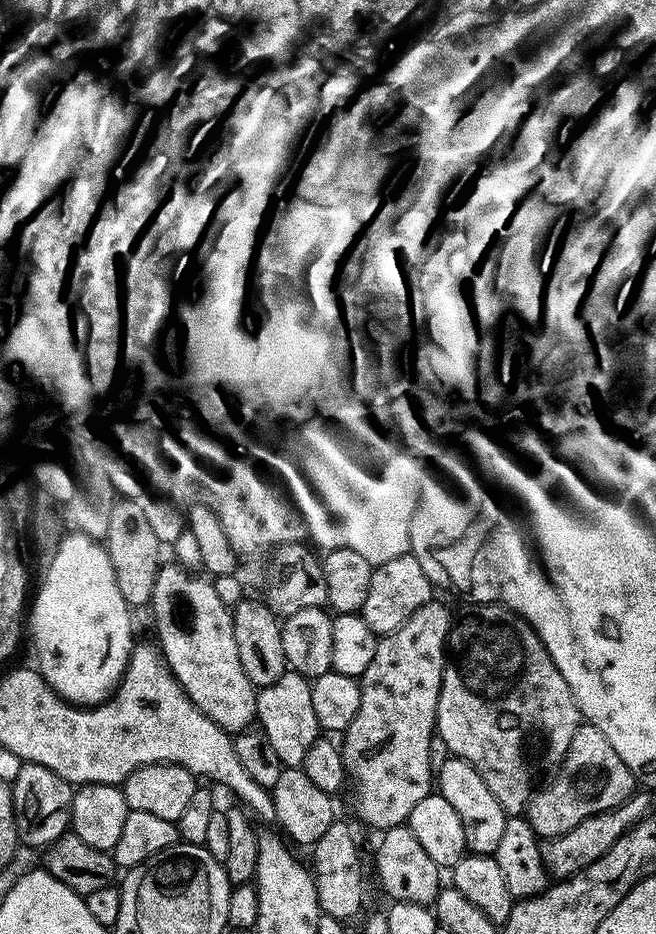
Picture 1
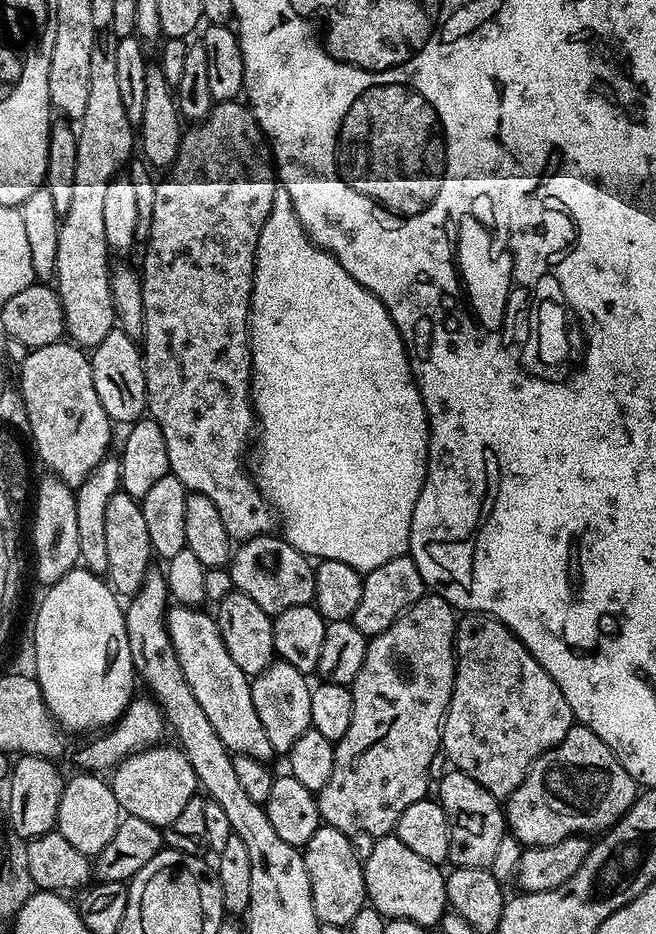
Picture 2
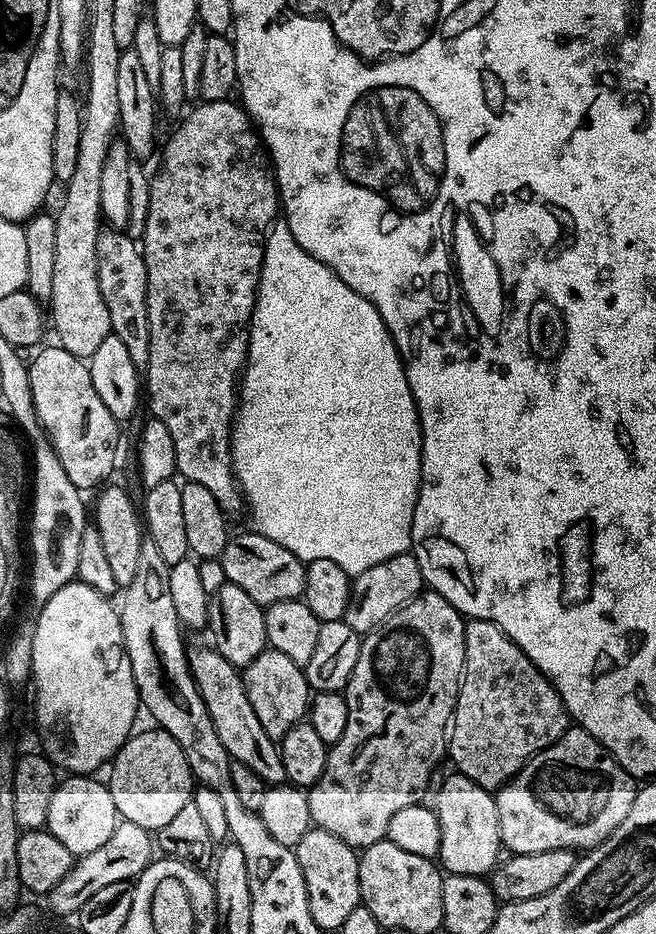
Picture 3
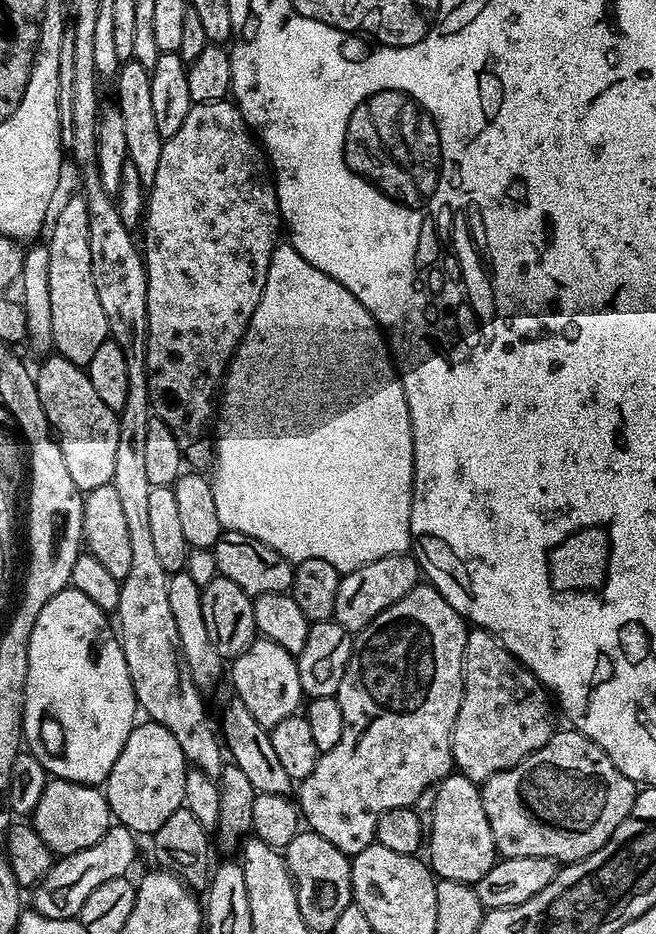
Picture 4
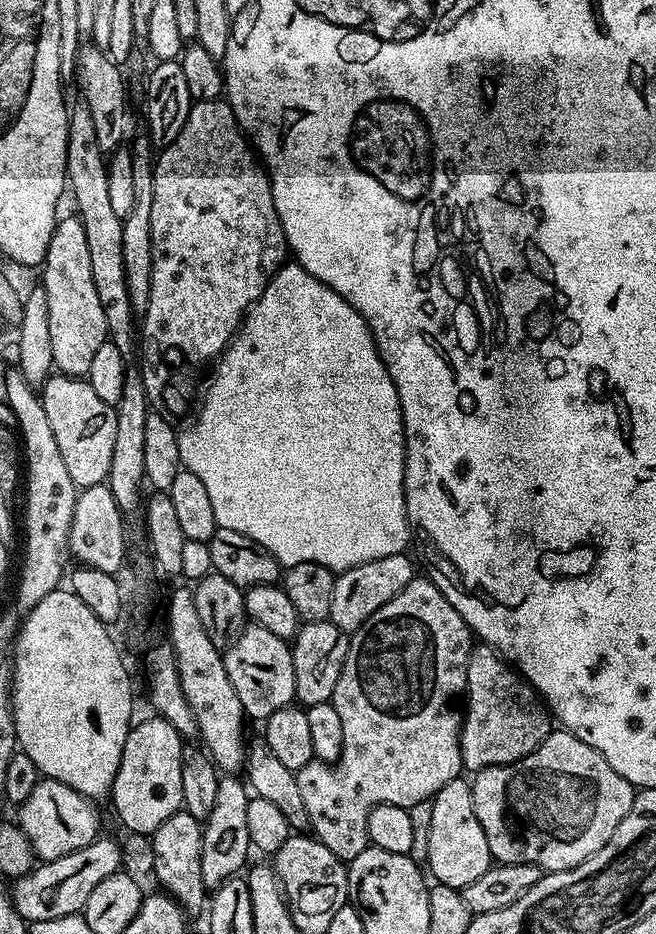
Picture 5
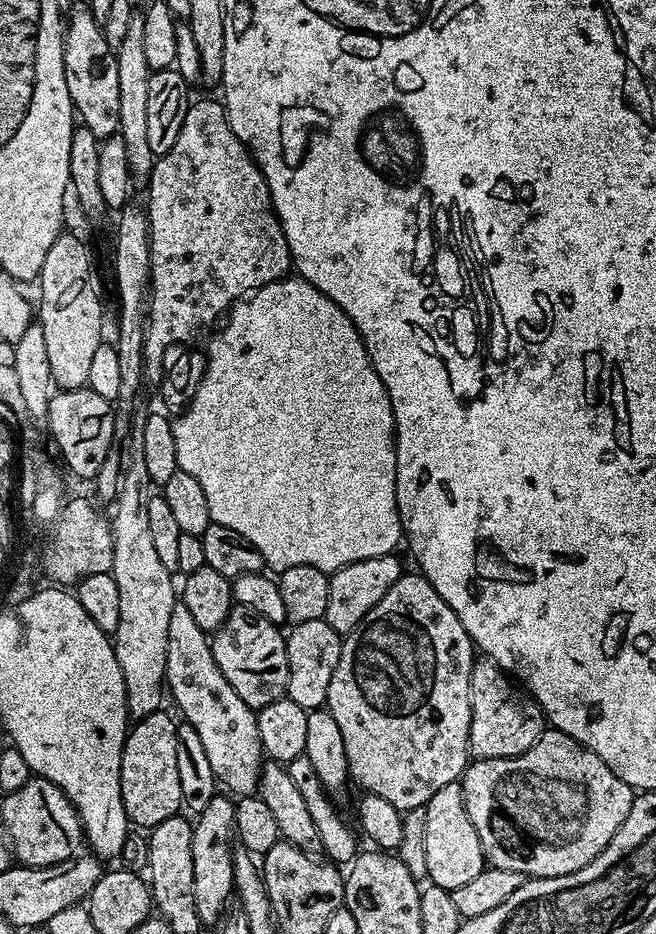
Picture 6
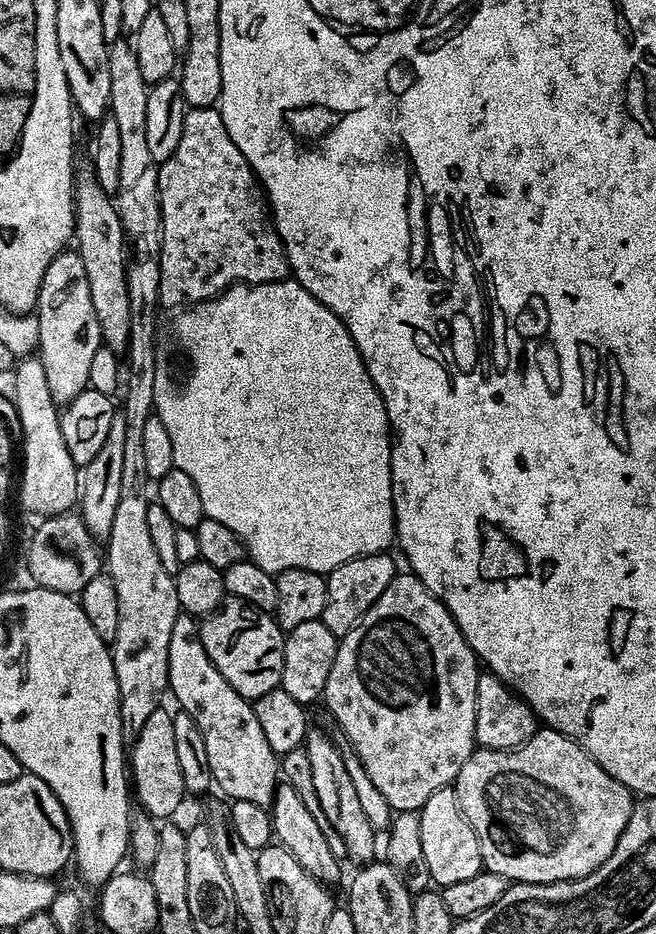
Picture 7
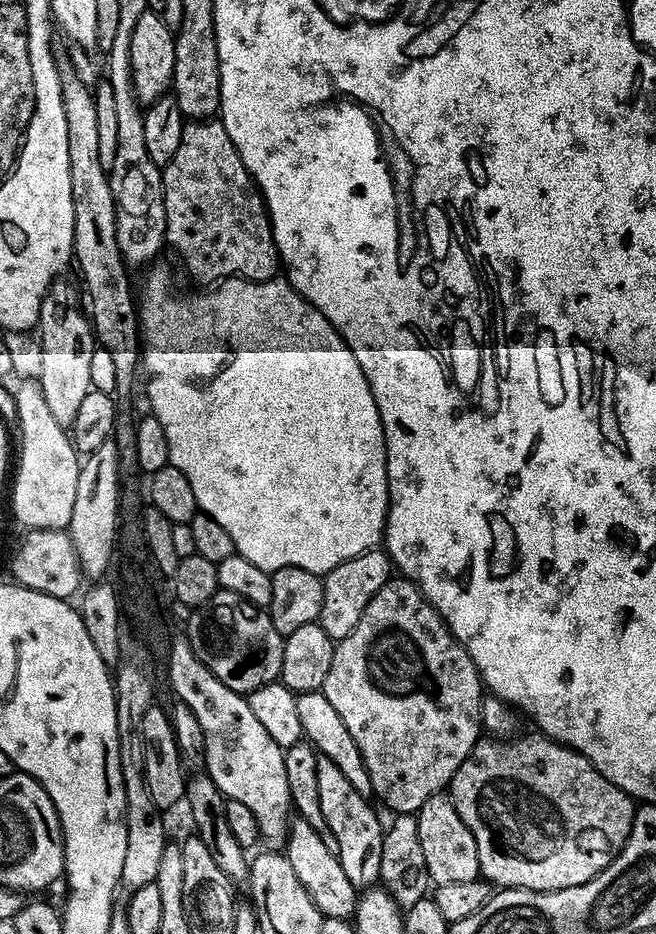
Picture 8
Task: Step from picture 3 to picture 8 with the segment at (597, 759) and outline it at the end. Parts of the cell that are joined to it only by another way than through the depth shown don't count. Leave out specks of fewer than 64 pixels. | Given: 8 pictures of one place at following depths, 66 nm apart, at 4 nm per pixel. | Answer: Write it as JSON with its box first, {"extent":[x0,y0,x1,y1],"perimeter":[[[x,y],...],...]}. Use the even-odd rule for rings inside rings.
{"extent":[450,734,637,892],"perimeter":[[[543,734],[536,736],[517,735],[515,738],[481,738],[477,741],[469,756],[458,766],[450,785],[450,795],[454,806],[458,810],[458,818],[466,822],[466,830],[474,834],[474,846],[478,846],[478,862],[480,863],[480,876],[493,886],[505,888],[525,888],[535,892],[553,892],[562,890],[566,886],[582,886],[582,882],[590,882],[622,850],[622,846],[628,840],[632,829],[632,819],[636,817],[637,805],[631,796],[624,793],[614,782],[606,779],[594,765],[582,754],[578,754],[565,744],[559,744],[557,740],[549,740]]]}

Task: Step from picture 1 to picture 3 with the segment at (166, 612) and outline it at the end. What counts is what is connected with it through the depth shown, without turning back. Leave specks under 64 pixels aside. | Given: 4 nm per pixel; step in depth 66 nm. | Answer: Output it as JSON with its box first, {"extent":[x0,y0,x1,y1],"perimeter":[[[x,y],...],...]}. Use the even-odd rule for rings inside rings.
{"extent":[188,646,285,786],"perimeter":[[[211,646],[189,647],[188,665],[202,702],[206,702],[210,722],[214,722],[214,730],[218,730],[218,739],[222,746],[226,746],[228,755],[235,763],[250,766],[250,770],[254,770],[254,774],[258,774],[258,778],[262,778],[269,786],[285,783],[277,741],[272,740],[266,730],[262,730],[262,722],[258,722],[258,714],[254,714],[254,706],[250,706],[241,669],[226,662],[226,658],[222,658],[222,654],[218,654]]]}

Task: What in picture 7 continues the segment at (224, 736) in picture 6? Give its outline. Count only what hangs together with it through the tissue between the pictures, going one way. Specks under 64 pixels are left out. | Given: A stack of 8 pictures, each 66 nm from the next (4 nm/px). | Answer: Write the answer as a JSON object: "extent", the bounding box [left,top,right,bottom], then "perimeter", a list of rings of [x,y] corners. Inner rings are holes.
{"extent":[168,622,285,813],"perimeter":[[[179,622],[170,634],[168,688],[180,699],[179,707],[194,714],[194,722],[202,730],[208,763],[206,776],[211,787],[217,788],[229,802],[250,802],[262,813],[275,813],[285,789],[281,753],[266,738],[251,703],[226,686],[210,662],[206,662],[188,622]]]}

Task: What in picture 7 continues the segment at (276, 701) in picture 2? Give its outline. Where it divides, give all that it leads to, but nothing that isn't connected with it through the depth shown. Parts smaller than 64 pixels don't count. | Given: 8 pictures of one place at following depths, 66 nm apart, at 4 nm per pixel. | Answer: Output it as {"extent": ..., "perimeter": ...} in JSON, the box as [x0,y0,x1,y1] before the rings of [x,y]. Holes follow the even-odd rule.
{"extent":[190,603,285,698],"perimeter":[[[231,603],[225,608],[213,606],[205,612],[195,613],[190,623],[206,662],[210,662],[226,686],[233,688],[239,696],[251,698],[279,685],[285,637],[276,629],[276,621],[271,615],[262,614],[253,604]]]}

